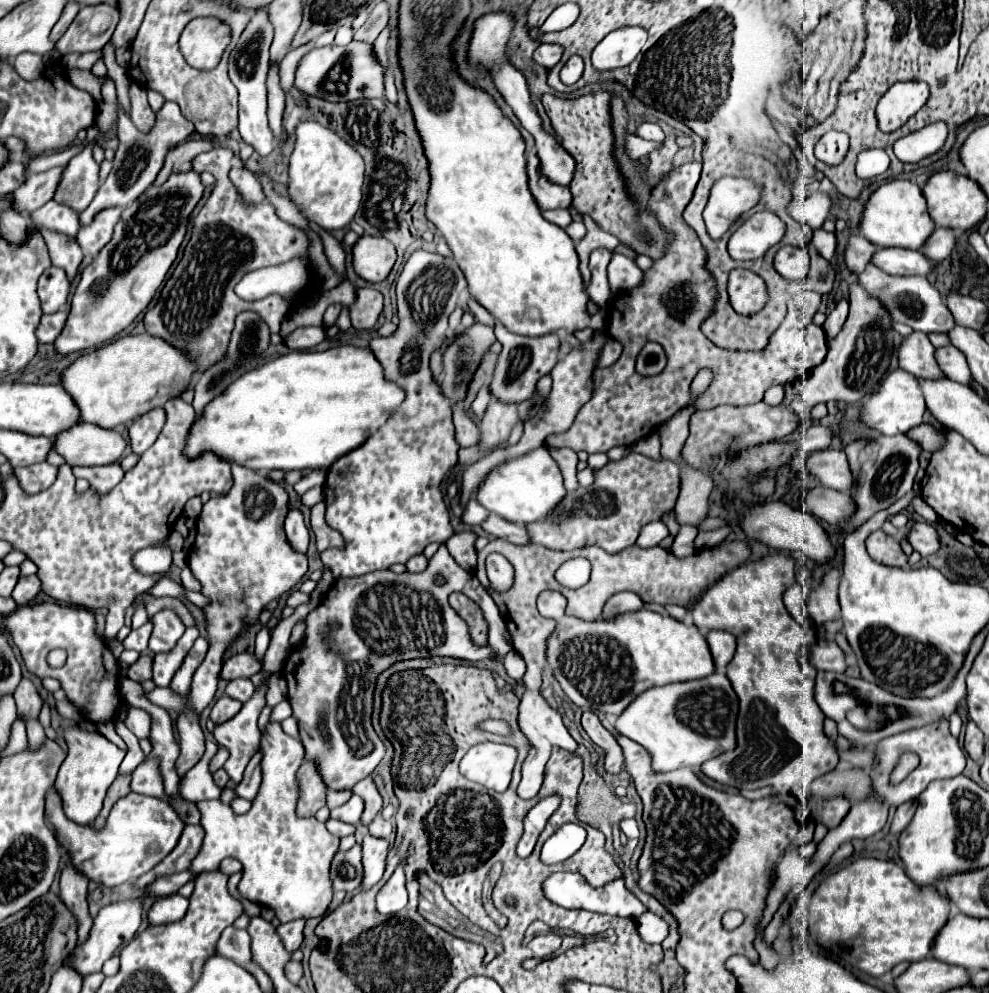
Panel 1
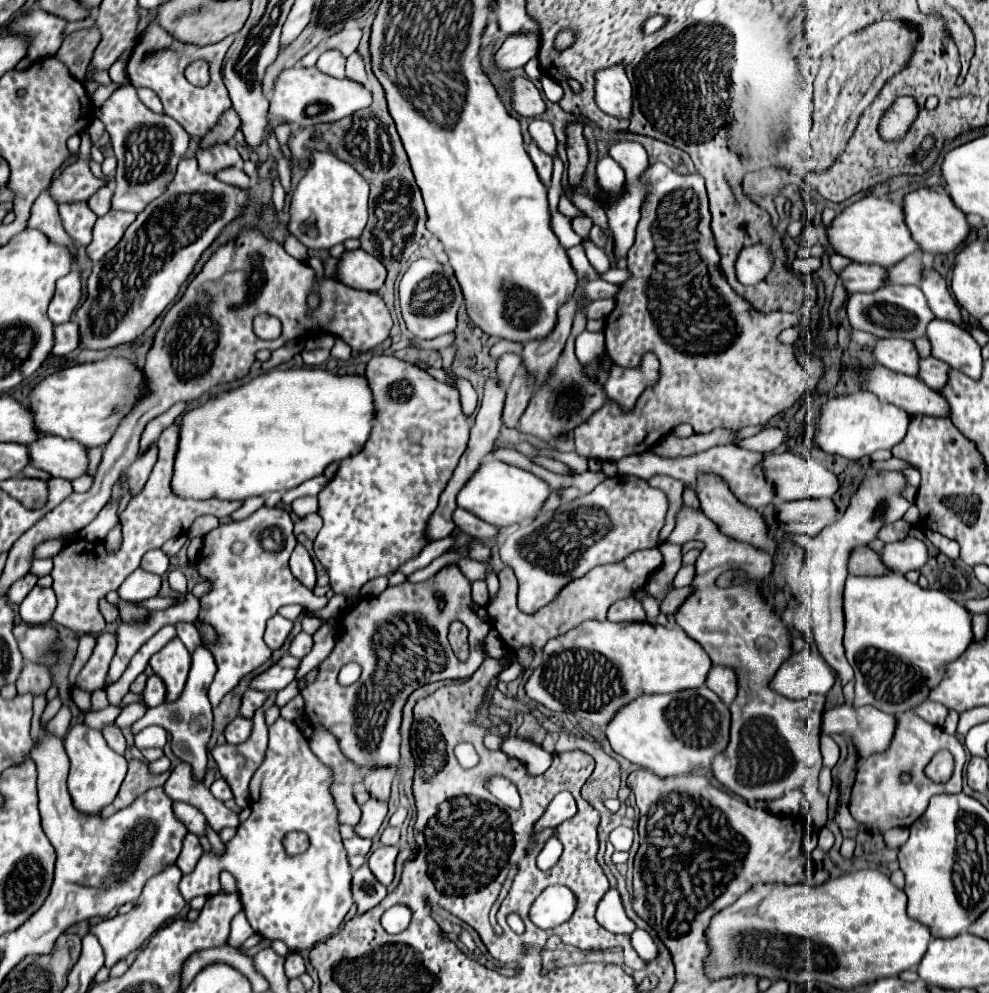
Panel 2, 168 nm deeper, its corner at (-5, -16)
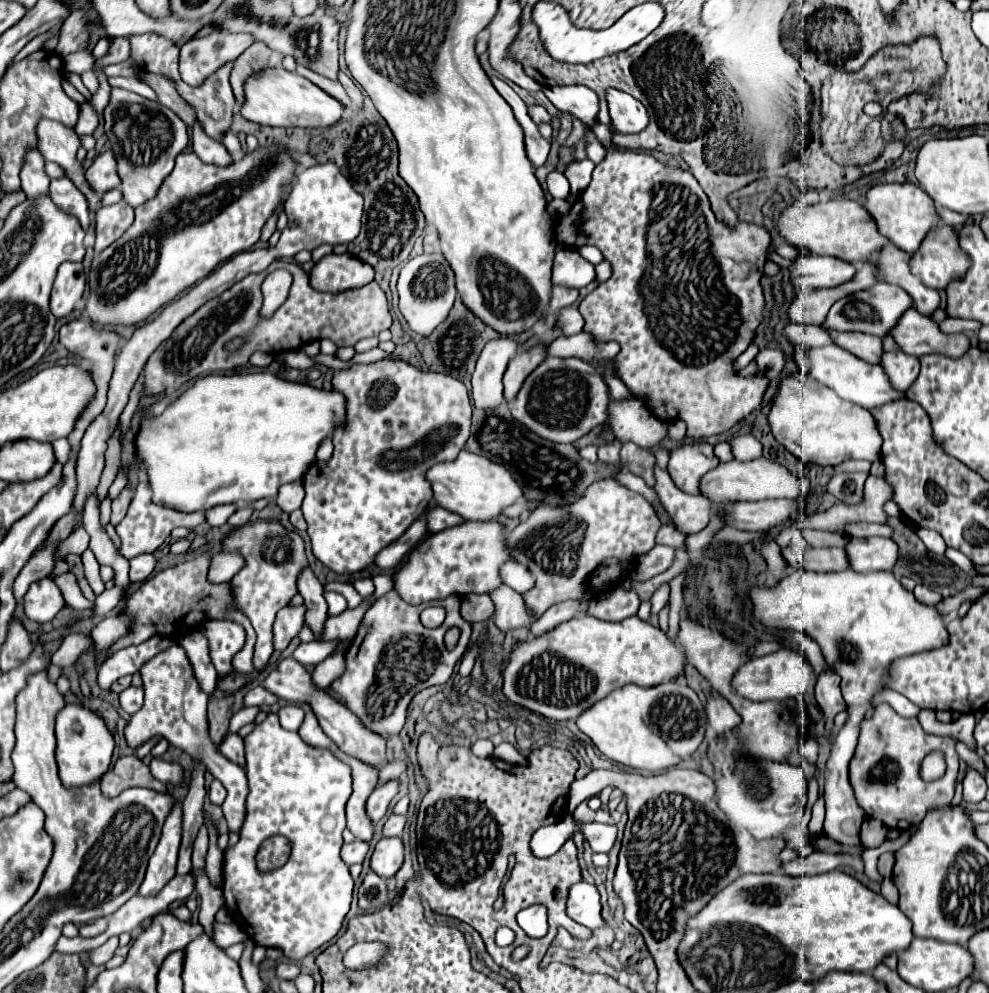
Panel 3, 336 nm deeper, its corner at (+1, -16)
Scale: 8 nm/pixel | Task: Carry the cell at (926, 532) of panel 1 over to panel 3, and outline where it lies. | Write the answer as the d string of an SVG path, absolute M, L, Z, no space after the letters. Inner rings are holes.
M852 538L846 552L850 552L850 568L858 572L892 570L900 558L900 548L892 538Z

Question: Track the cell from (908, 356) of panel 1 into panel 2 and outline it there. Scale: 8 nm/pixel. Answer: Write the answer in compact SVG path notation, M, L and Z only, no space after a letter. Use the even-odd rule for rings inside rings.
M900 338L876 340L872 348L872 356L882 366L894 372L902 372L908 376L918 374L918 352L910 340L900 340Z

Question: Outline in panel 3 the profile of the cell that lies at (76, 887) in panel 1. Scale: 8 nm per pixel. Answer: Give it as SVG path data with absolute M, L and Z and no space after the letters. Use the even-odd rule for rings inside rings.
M114 936L114 938L110 938L106 944L102 944L100 948L90 950L90 952L88 952L88 960L90 960L92 964L96 964L96 966L102 966L102 964L106 964L106 962L114 956L116 948L118 948L118 938Z

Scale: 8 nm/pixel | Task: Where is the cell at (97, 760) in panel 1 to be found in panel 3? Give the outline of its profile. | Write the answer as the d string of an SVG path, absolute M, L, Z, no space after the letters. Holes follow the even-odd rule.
M66 704L56 718L56 762L64 788L92 786L102 780L112 762L114 738L108 732L104 720L80 704Z

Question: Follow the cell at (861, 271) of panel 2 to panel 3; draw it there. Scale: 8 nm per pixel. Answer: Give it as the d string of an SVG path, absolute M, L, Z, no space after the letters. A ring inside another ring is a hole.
M798 256L792 266L792 282L802 288L836 288L856 274L856 266L832 256Z

